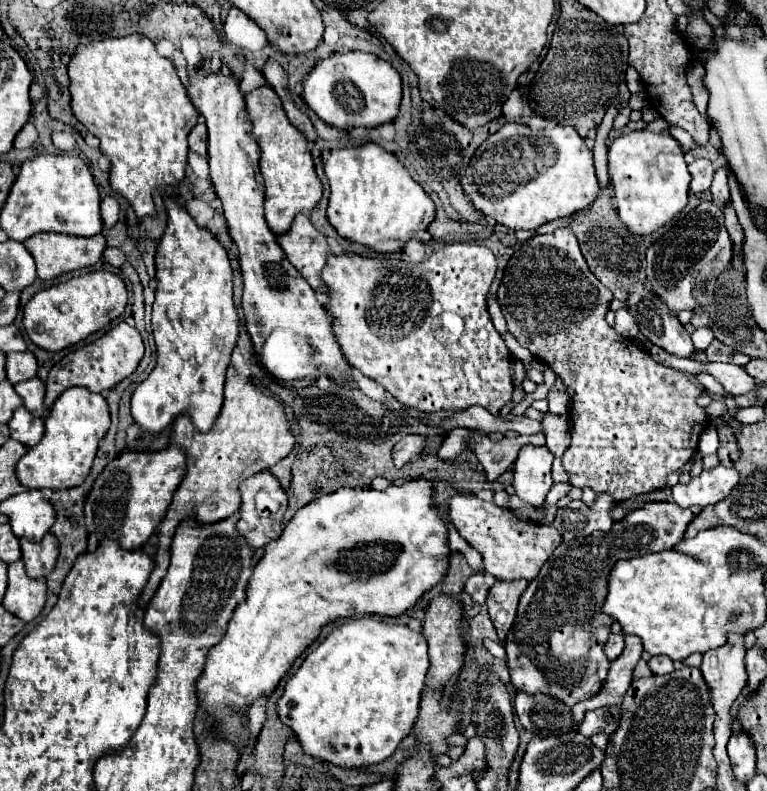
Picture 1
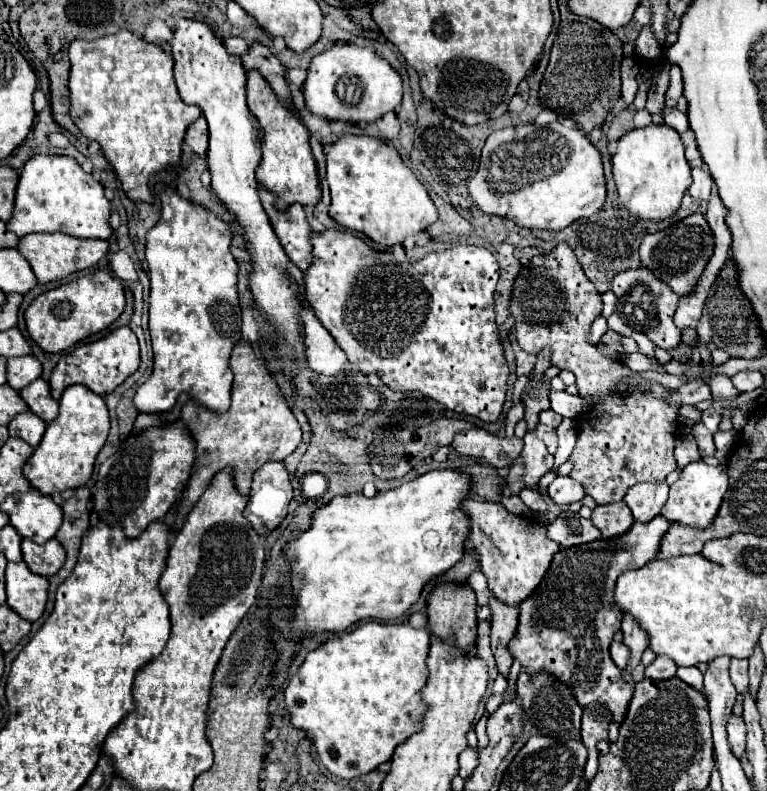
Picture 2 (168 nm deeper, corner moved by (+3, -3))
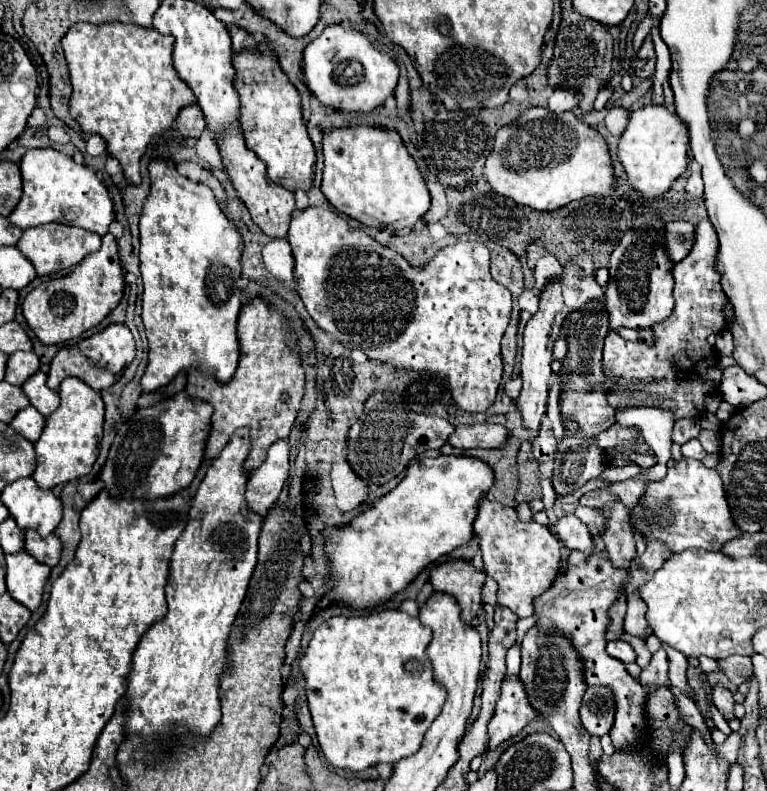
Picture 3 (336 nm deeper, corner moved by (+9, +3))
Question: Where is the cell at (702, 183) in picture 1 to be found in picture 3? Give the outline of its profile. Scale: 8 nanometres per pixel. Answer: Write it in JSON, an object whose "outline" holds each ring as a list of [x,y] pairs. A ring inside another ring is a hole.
{"outline":[[[693,172],[689,178],[687,178],[687,184],[685,184],[685,190],[693,196],[703,196],[703,182],[701,182],[701,174],[699,172]]]}

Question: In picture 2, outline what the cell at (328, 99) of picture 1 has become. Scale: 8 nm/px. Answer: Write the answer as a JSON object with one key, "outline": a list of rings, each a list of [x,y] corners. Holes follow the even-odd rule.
{"outline":[[[333,44],[311,60],[307,80],[303,84],[307,108],[327,120],[347,122],[375,122],[383,114],[395,110],[401,104],[403,88],[401,74],[371,48],[355,44]]]}

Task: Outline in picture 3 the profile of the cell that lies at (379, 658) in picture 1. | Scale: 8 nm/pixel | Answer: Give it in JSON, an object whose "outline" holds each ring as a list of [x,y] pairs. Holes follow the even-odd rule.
{"outline":[[[383,610],[351,618],[337,616],[315,630],[305,654],[299,658],[299,672],[305,678],[307,704],[319,746],[331,766],[361,772],[379,762],[393,764],[419,750],[425,730],[445,702],[445,690],[433,682],[431,662],[425,654],[429,642],[431,630],[401,610]]]}

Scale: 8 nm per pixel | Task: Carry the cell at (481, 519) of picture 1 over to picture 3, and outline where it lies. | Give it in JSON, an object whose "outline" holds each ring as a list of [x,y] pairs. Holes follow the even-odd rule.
{"outline":[[[487,498],[479,502],[473,530],[479,538],[479,548],[483,554],[483,570],[499,584],[497,602],[511,608],[519,618],[533,616],[533,598],[537,598],[539,594],[543,594],[543,590],[547,590],[547,586],[551,586],[551,578],[555,578],[559,570],[561,544],[557,536],[553,536],[547,526],[541,526],[535,520],[521,522],[515,508]]]}

